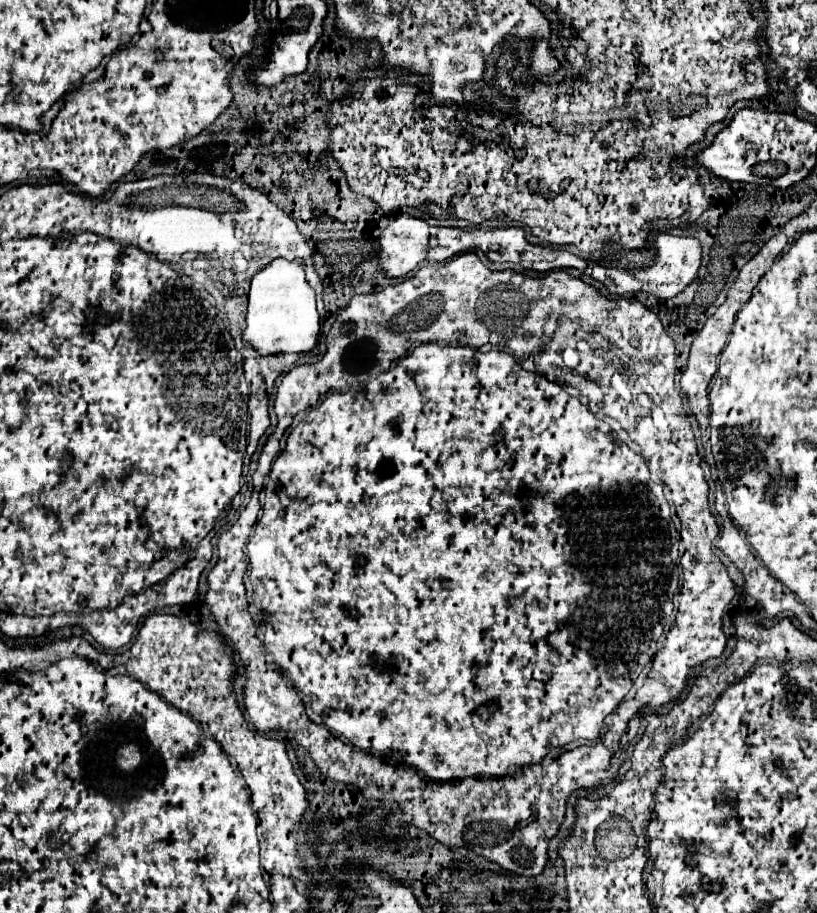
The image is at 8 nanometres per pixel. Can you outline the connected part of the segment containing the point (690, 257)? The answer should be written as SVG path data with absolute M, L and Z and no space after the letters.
M660 234L656 238L656 246L658 246L658 258L652 266L640 268L640 270L622 270L622 268L602 268L602 266L594 264L596 266L596 270L594 270L596 280L600 280L606 288L609 288L613 282L620 282L622 294L626 294L626 292L648 292L648 294L654 294L656 298L662 298L662 300L678 296L680 292L684 292L684 288L688 284L694 282L694 278L698 274L698 268L702 262L700 240L690 238L690 236L678 238L678 236L670 236L670 234Z

